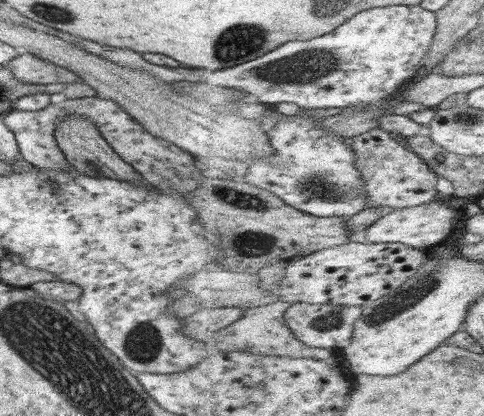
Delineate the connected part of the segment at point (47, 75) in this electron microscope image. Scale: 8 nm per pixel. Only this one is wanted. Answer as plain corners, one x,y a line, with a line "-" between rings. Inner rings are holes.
21,52
9,62
13,75
22,82
32,84
56,84
75,82
77,74
68,67
44,60
35,54

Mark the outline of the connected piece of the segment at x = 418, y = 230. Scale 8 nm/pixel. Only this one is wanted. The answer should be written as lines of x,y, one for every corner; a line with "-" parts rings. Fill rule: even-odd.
441,199
422,206
392,210
368,228
366,239
375,244
401,243
423,250
441,247
464,213
460,209
448,208

